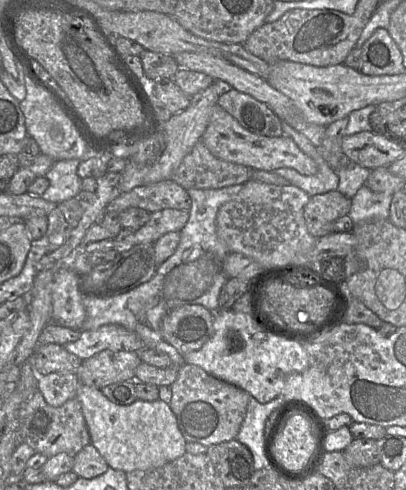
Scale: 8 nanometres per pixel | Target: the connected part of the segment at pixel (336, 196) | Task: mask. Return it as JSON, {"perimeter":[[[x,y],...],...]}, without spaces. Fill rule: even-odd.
{"perimeter":[[[337,190],[310,197],[303,209],[309,233],[315,238],[333,233],[334,222],[348,215],[350,207],[351,199]]]}

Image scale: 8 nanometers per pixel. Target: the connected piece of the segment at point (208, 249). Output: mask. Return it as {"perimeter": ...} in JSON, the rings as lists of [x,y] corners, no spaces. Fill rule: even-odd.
{"perimeter":[[[243,186],[188,189],[191,200],[189,219],[180,231],[180,242],[175,252],[157,267],[155,275],[148,282],[126,293],[106,298],[83,294],[86,318],[81,331],[118,324],[136,333],[147,346],[153,347],[163,340],[162,321],[172,310],[184,305],[202,305],[211,312],[218,310],[220,290],[228,279],[224,272],[224,261],[230,252],[217,236],[216,216],[219,208],[237,195]]]}

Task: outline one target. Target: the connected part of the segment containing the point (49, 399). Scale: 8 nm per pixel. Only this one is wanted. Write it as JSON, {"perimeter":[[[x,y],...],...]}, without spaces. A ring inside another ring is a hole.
{"perimeter":[[[49,373],[38,376],[37,390],[47,404],[59,407],[69,399],[76,397],[80,384],[76,373]]]}

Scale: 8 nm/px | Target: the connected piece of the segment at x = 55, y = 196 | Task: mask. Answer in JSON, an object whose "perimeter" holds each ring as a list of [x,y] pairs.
{"perimeter":[[[79,159],[55,161],[43,176],[49,181],[49,187],[40,197],[57,204],[75,197],[81,191],[81,178],[77,175],[80,161]]]}

